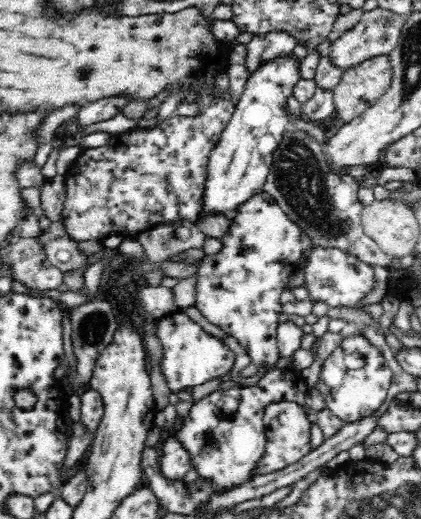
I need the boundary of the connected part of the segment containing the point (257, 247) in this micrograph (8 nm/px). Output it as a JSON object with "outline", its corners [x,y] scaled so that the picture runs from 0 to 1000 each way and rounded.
{"outline":[[[622,368],[613,376],[603,376],[596,385],[589,385],[584,393],[572,395],[565,403],[565,410],[551,424],[549,439],[544,447],[525,461],[530,474],[527,484],[518,491],[506,493],[501,505],[489,505],[468,526],[473,530],[473,543],[466,547],[463,565],[463,590],[477,599],[477,603],[494,615],[494,618],[513,624],[537,644],[551,645],[563,653],[587,680],[596,688],[599,696],[610,701],[610,707],[625,697],[634,697],[641,707],[651,707],[660,694],[660,671],[658,671],[658,630],[663,628],[660,611],[667,603],[665,566],[670,561],[684,555],[684,532],[696,520],[698,513],[710,509],[717,491],[746,476],[741,459],[708,434],[665,397],[658,383],[634,368]]]}

